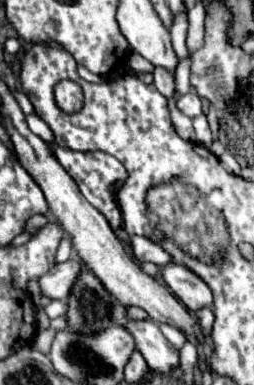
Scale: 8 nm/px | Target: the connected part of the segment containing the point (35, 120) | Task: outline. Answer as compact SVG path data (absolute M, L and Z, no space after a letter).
M29 115L29 117L27 117L27 123L29 123L29 129L31 129L35 135L39 135L39 137L41 137L45 143L55 145L53 131L49 129L49 125L47 125L45 121L41 121L37 115Z

